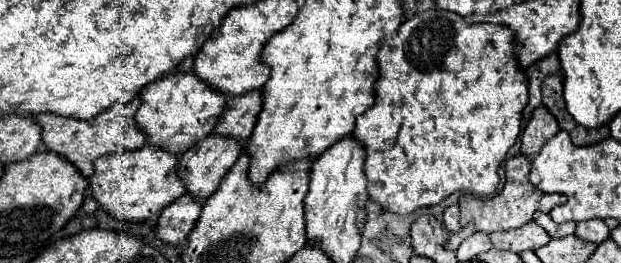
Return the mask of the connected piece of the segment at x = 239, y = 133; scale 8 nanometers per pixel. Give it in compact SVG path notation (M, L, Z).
M253 89L253 91L243 93L243 95L227 97L225 111L221 113L219 123L217 123L213 133L237 137L239 141L247 141L247 137L251 137L251 131L257 123L259 113L263 109L261 95L263 95L261 89L259 91Z

